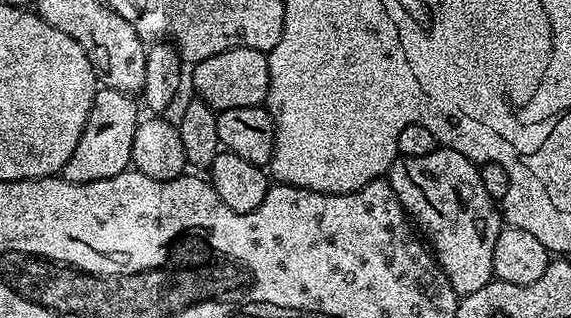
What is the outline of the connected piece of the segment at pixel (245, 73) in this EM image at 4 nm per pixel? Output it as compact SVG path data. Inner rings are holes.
M255 48L224 50L196 63L193 70L193 94L213 111L262 105L269 96L269 59L266 51Z

